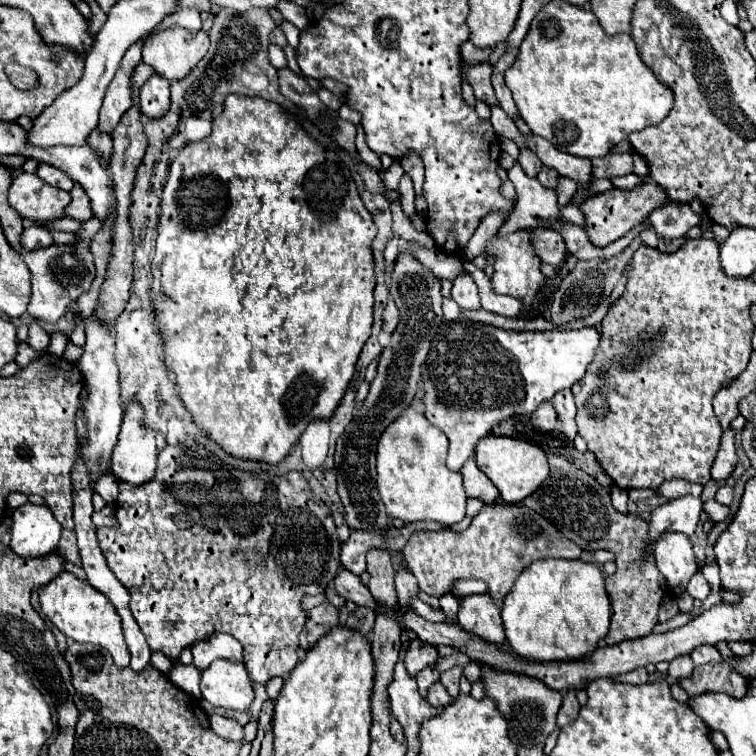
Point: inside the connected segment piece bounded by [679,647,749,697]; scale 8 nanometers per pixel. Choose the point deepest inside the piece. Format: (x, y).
(723, 677)

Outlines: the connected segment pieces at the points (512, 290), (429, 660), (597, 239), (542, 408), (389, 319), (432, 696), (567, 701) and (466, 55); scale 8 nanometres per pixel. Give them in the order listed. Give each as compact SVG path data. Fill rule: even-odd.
M515 231L511 233L509 237L505 239L497 239L493 237L487 245L487 253L489 255L495 255L497 261L495 261L495 273L491 277L493 281L493 289L501 295L511 295L511 297L517 297L517 299L523 299L523 309L529 309L535 301L535 295L537 291L541 289L543 281L545 281L545 275L539 271L539 257L533 253L531 245L529 245L529 239L527 239L527 231Z
M413 639L409 645L409 651L407 651L407 657L405 657L405 667L407 667L409 675L415 677L421 669L435 665L437 659L439 659L439 653L437 653L435 645L423 643L421 639Z
M653 181L643 183L641 187L637 187L635 191L619 191L619 189L609 189L605 193L599 195L591 195L587 197L583 203L579 203L579 209L585 217L585 233L589 237L589 241L595 247L607 247L609 243L621 239L623 235L627 235L635 225L639 225L653 209L657 209L659 205L665 205L669 199L665 195L665 191L661 187L657 187Z
M545 401L531 413L531 423L541 431L553 431L557 427L557 411L555 407Z
M389 299L387 305L385 305L385 311L383 311L383 331L385 331L385 333L393 333L395 327L397 327L397 321L399 321L397 307L395 307L395 303Z
M437 681L431 685L431 691L427 693L427 701L435 707L445 707L451 703L451 695L447 693L447 689Z
M573 689L567 691L565 697L563 697L563 705L559 709L559 715L557 715L557 727L561 729L561 727L571 725L577 719L577 715L579 715L579 707L581 705L579 705L579 701L575 697L575 691Z
M465 41L461 45L461 57L467 63L477 63L477 61L487 61L489 59L491 49L477 49L471 41Z

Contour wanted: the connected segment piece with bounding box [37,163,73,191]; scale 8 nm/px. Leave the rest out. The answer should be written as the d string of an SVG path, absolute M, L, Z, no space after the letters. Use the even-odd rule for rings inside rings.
M39 163L37 175L39 175L45 183L55 185L55 187L59 187L59 189L63 189L63 191L71 191L71 189L73 189L73 181L67 179L67 175L63 175L63 171L59 171L59 169L55 169L55 167L47 165L47 163Z

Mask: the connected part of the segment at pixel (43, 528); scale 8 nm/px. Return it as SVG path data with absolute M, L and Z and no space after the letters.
M25 503L11 515L11 549L19 557L43 557L57 549L61 525L45 505Z

